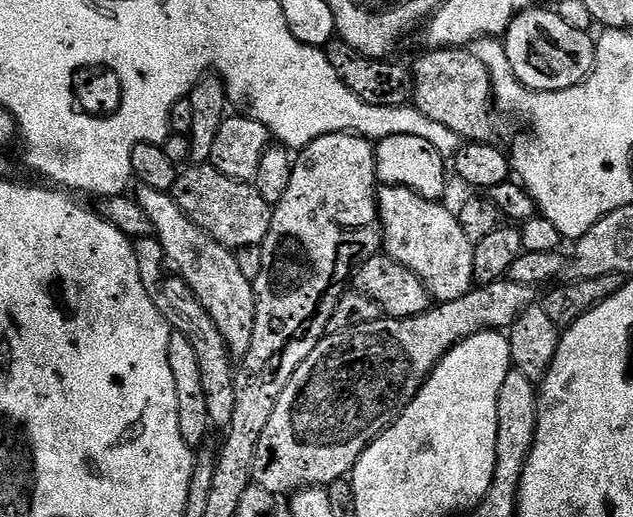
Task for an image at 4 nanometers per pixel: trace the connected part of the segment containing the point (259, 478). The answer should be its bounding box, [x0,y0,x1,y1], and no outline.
[252,279,536,495]

